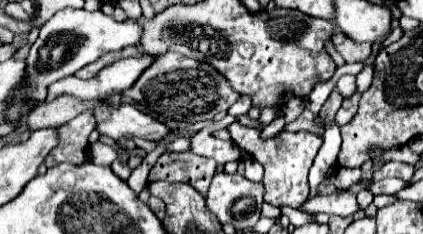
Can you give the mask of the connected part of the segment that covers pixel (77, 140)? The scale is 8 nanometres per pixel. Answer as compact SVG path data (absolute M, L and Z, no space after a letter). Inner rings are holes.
M82 112L68 124L60 126L60 144L48 154L46 166L52 168L62 162L72 162L80 164L86 160L88 154L88 136L96 128L96 120L92 118L90 112Z

